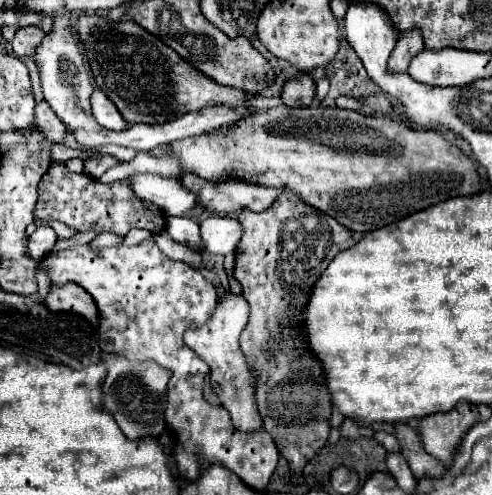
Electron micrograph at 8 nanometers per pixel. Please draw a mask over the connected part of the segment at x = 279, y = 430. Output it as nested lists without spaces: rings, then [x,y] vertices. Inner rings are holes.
[[[289,189],[287,193],[281,193],[273,201],[273,205],[263,213],[243,211],[239,215],[239,223],[243,227],[243,237],[235,249],[235,279],[241,283],[243,297],[251,307],[249,323],[241,333],[241,351],[255,373],[255,399],[265,431],[271,433],[271,437],[275,439],[277,449],[287,459],[291,471],[299,473],[325,447],[329,439],[329,417],[331,417],[331,399],[325,385],[325,375],[317,359],[309,351],[305,353],[301,349],[305,345],[301,343],[301,335],[297,327],[301,313],[299,309],[305,307],[307,297],[317,277],[325,271],[325,267],[335,259],[339,251],[349,249],[355,241],[349,229],[345,229],[333,217],[301,203],[299,197]],[[265,347],[275,349],[277,355],[273,363],[257,363],[263,359]]]

